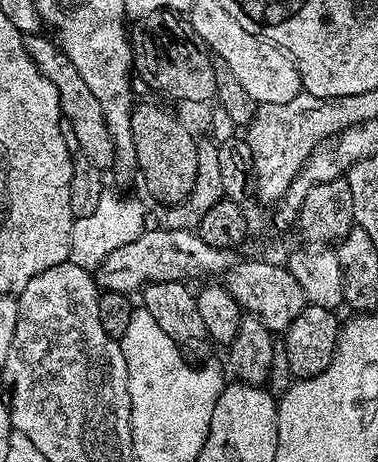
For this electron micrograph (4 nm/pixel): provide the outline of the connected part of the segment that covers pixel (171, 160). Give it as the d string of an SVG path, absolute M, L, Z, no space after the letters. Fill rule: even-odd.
M138 103L133 110L133 137L137 155L136 171L141 172L145 188L162 206L183 202L195 186L198 169L198 137L189 133L189 128L173 112L161 104Z

